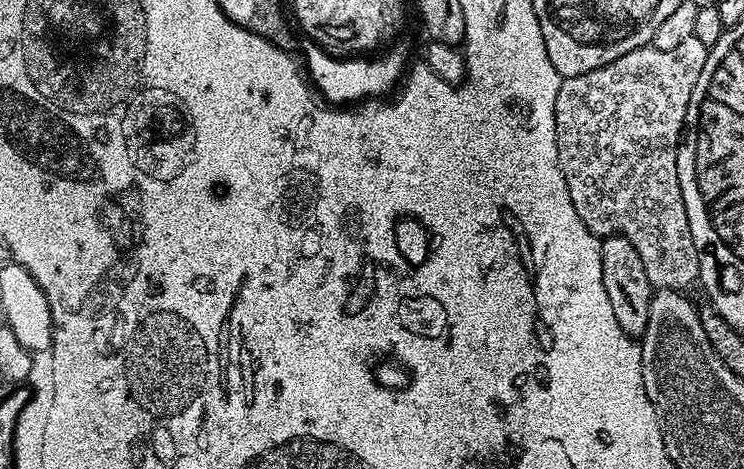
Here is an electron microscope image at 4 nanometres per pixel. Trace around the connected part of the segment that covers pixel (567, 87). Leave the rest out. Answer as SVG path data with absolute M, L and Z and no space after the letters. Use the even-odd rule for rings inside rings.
M694 35L686 38L674 50L658 50L651 46L630 50L630 54L622 54L614 62L602 66L598 70L590 70L586 74L565 76L561 79L558 98L556 99L556 141L558 142L558 162L562 174L566 178L566 190L570 190L570 202L574 202L576 216L582 218L585 228L589 228L596 237L621 236L638 250L638 258L642 258L642 266L646 266L646 278L650 278L653 289L671 288L688 290L700 278L698 250L694 246L694 238L690 234L690 222L686 218L686 202L682 198L682 186L678 182L678 154L684 130L686 110L690 106L690 94L694 94L694 85L698 83L698 74L702 74L702 66L706 66L709 47L703 45Z

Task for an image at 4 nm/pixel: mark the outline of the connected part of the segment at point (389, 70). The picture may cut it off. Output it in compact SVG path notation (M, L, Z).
M404 42L396 43L380 60L364 60L368 58L351 57L345 58L329 54L319 45L305 43L304 56L308 62L306 70L315 86L329 99L332 104L338 102L362 102L389 95L405 75L411 61L411 48Z

